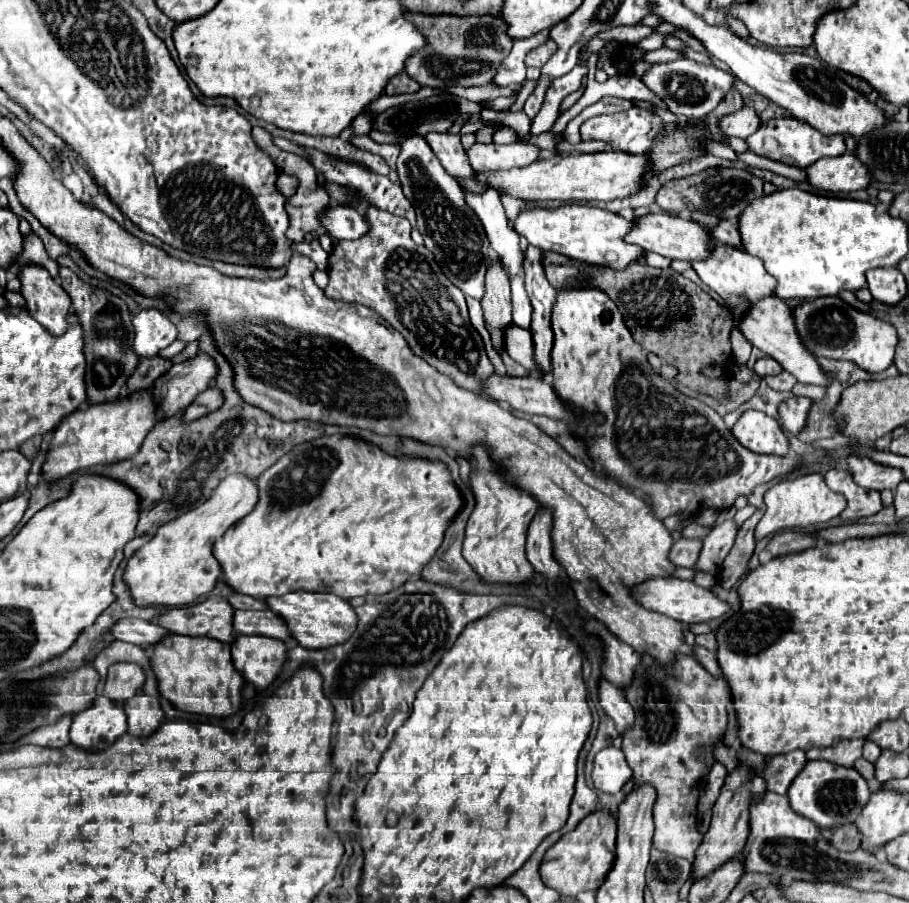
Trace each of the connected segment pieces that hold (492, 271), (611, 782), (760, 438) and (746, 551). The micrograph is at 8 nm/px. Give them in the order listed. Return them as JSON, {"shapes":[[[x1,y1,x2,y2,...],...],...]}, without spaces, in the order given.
{"shapes":[[[498,258,490,260,486,272,486,298,482,300,486,330,490,332,492,344,502,348,502,328,512,324,512,308,510,308,510,282,508,274]],[[608,746,596,754,592,770,592,780,596,790,602,790,606,794,616,794,630,778,632,778,632,768,628,766,622,750]],[[746,410,732,428,734,438,754,454,784,456,788,452,788,436,782,426,756,410]],[[758,510,756,514,752,514,740,526,736,544,730,550,730,554,724,558,722,572,720,572,720,586,724,590,730,590,748,572,748,560,752,558,754,546,756,546,756,542,754,542,754,528,760,522,760,518,762,518,762,510]]]}

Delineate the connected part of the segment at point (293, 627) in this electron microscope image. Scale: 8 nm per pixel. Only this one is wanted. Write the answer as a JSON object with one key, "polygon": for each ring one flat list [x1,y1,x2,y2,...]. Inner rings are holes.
{"polygon":[[300,590,300,592,288,592,284,596,272,596,266,600,266,604,274,614,278,614,286,622,292,638,304,648,328,648,338,642,342,644,356,630,356,614,352,606,334,594]]}

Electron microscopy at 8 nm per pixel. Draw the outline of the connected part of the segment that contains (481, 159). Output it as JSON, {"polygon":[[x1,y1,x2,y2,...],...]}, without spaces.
{"polygon":[[532,142,514,144,474,144,466,150,470,166,478,170,512,170,518,166,530,166,538,160,540,148]]}

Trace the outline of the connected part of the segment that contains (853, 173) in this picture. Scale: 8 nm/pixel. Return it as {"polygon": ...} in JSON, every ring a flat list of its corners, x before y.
{"polygon":[[850,152,836,158,820,158,806,168,808,182,826,192,852,192,868,188,874,180,870,170]]}

